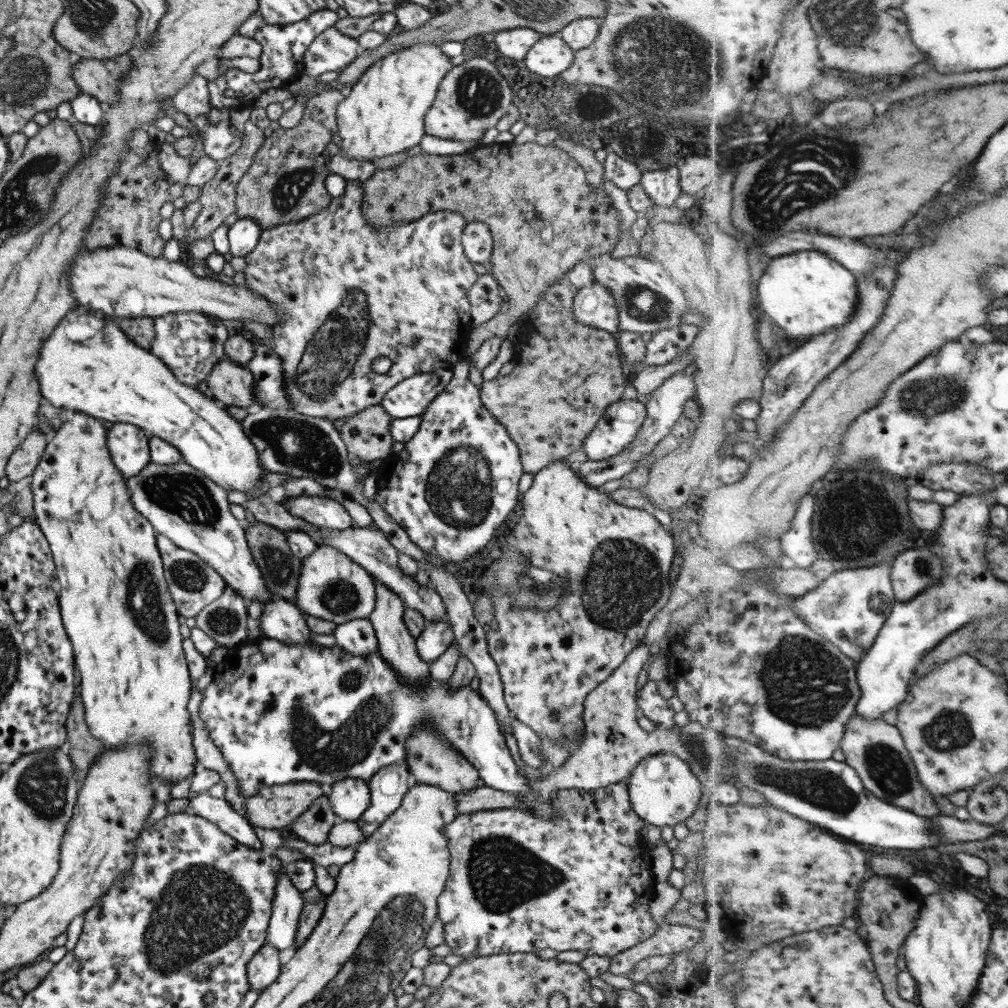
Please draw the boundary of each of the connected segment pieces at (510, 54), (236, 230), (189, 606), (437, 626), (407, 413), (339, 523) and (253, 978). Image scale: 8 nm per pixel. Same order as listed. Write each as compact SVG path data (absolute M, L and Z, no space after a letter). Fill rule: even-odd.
M514 28L496 33L494 40L500 54L510 59L523 60L541 36L537 30Z
M252 217L238 219L228 229L229 252L234 257L246 257L258 244L261 231L261 226Z
M157 534L157 549L163 560L163 571L172 601L179 615L187 618L197 616L208 604L214 603L224 594L225 580L209 564L194 553L176 546L166 536Z
M425 621L420 636L415 638L418 654L425 663L432 664L455 642L453 628L448 621Z
M438 368L405 378L384 395L380 405L393 418L421 416L452 377L453 371Z
M294 497L294 500L286 502L285 508L292 516L301 518L318 528L344 530L356 526L348 511L327 497Z
M268 942L254 954L254 958L247 966L247 976L250 984L250 990L258 991L260 994L270 984L278 981L282 966L279 960L279 952L270 946Z

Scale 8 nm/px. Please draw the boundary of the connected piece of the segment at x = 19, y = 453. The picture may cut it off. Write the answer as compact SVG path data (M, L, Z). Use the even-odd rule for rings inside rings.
M38 429L32 432L17 446L17 449L10 455L5 467L4 476L10 483L17 483L28 476L31 476L40 463L46 449L49 437Z

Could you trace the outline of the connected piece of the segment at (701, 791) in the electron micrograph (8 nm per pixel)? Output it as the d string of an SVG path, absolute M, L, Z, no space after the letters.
M671 753L644 757L629 774L627 789L631 809L646 824L682 829L685 820L704 804L706 785L690 770L687 762Z

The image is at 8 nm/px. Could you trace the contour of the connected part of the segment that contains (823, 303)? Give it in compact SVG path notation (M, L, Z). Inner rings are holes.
M806 250L773 258L757 288L763 308L772 320L796 340L809 338L806 342L853 321L862 294L857 274L821 250Z

